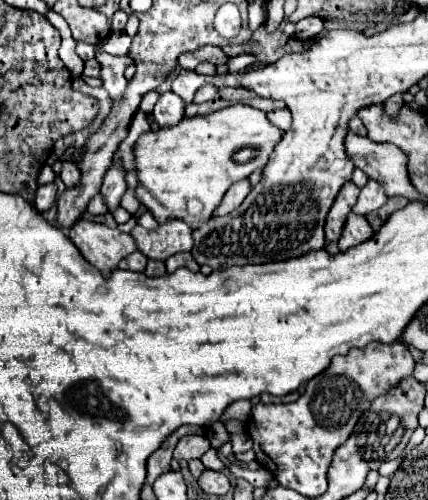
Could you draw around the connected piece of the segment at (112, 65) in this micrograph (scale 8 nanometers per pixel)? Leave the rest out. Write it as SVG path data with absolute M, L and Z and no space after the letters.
M102 48L96 50L96 60L100 62L100 78L106 92L110 94L110 98L120 100L120 92L124 92L124 88L128 86L124 70L128 68L128 64L132 64L132 60L128 60L128 56L112 56Z

